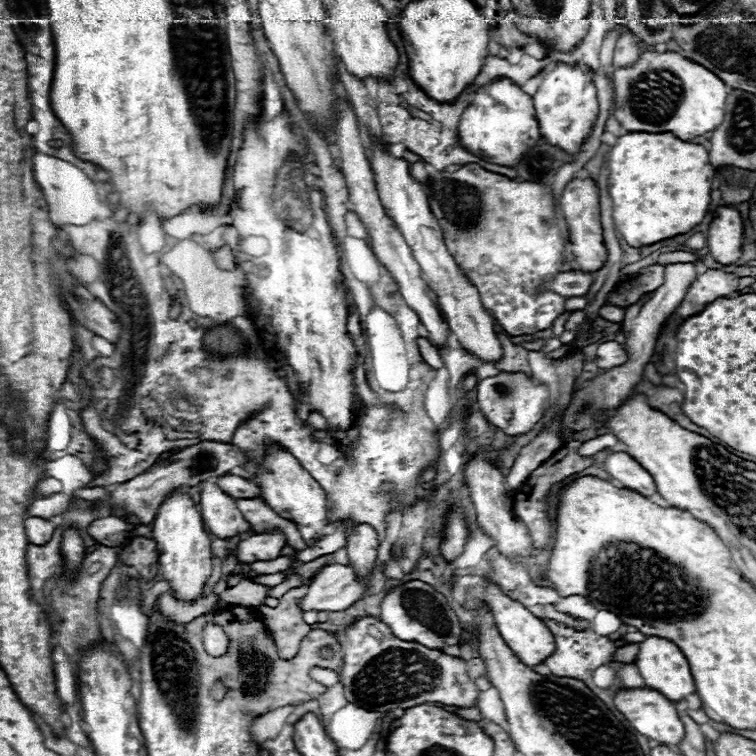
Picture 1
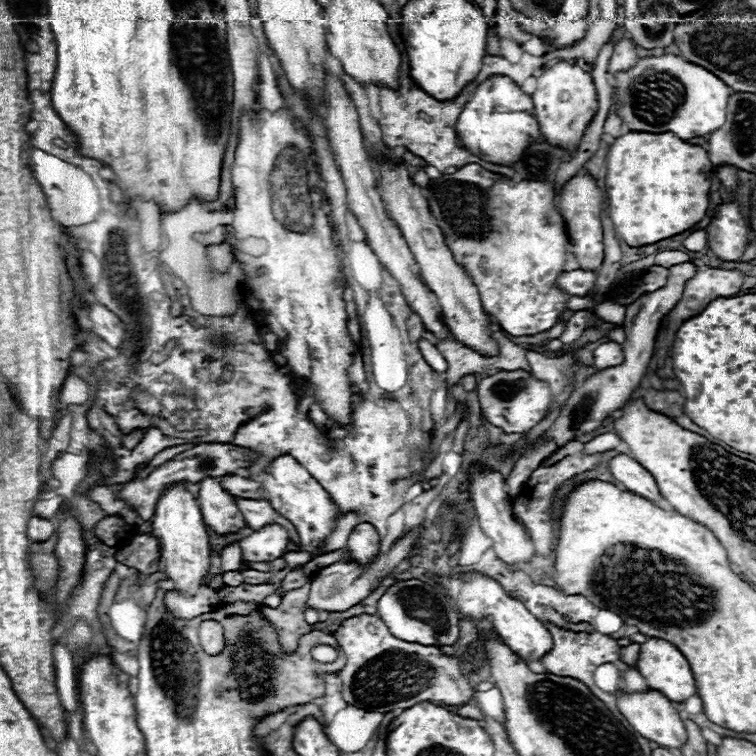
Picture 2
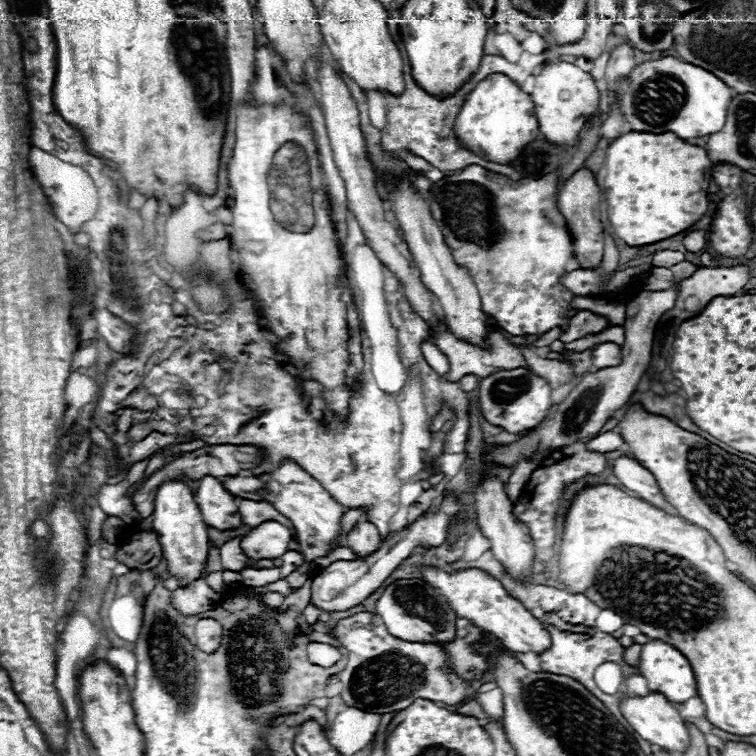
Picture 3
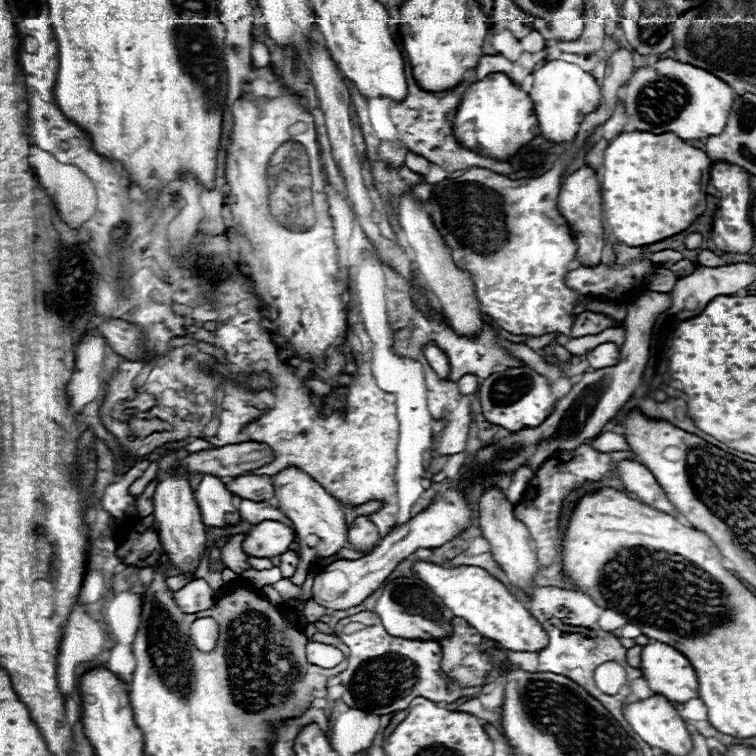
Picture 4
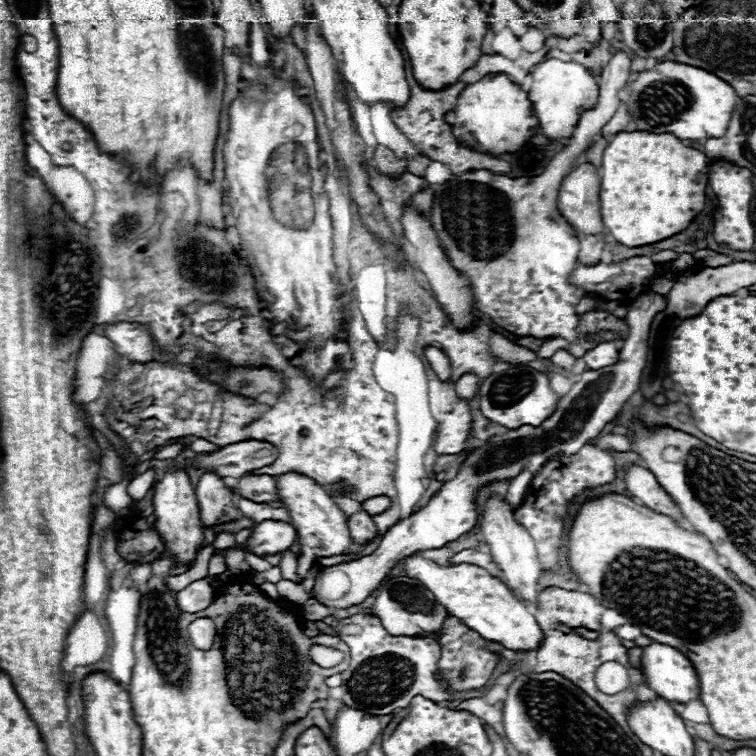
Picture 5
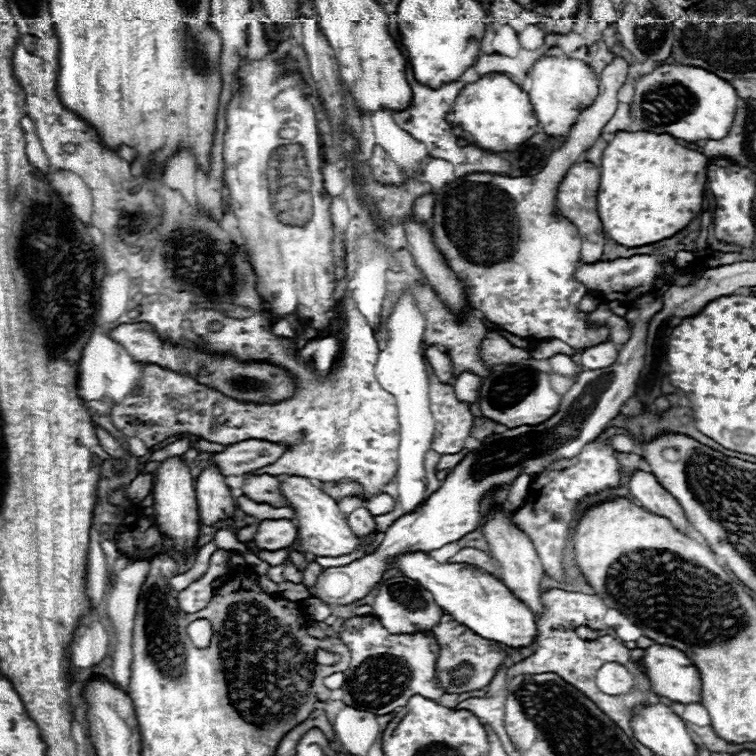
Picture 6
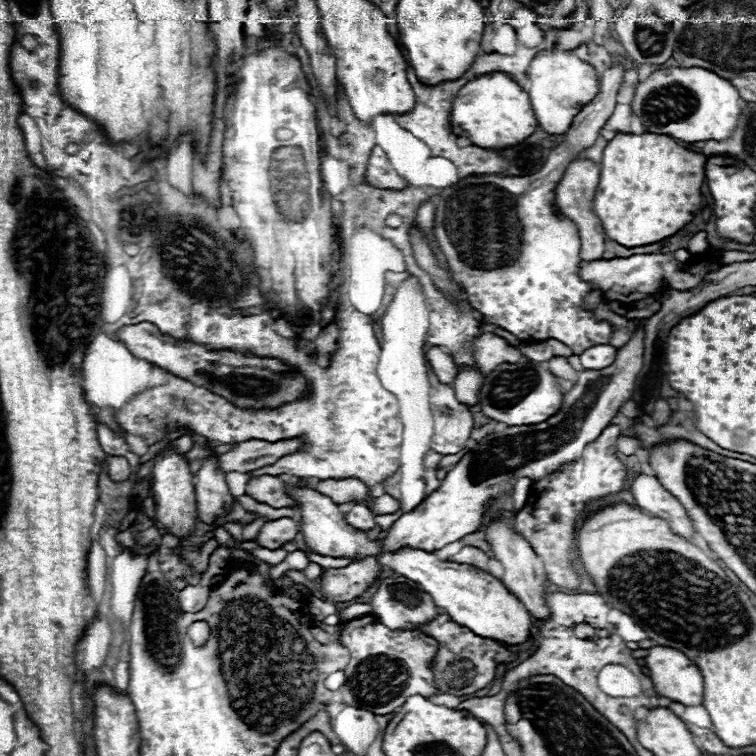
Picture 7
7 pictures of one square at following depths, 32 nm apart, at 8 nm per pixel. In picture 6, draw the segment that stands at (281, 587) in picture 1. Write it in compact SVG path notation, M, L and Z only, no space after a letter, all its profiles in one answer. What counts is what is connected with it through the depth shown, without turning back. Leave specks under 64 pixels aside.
M286 476L282 478L282 484L284 484L284 496L290 500L290 508L296 510L294 522L302 538L306 564L310 564L314 556L346 556L356 550L364 550L364 552L368 550L370 544L350 530L346 522L346 514L340 512L338 504L328 494L324 494L320 488L316 488L308 478Z

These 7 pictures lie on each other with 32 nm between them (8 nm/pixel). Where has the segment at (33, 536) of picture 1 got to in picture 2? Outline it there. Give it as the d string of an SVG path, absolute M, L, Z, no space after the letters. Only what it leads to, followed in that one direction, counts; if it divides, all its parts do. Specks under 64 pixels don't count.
M32 518L28 522L28 536L34 540L34 542L42 542L42 540L48 540L52 536L52 524L44 518Z

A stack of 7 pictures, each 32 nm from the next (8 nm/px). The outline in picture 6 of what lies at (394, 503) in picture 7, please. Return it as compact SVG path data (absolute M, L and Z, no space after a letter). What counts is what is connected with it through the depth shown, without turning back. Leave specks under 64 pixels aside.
M388 494L372 496L372 498L366 500L366 508L368 508L374 516L378 516L378 514L388 514L390 510L394 510L394 506L396 506L396 502L394 502L394 498L388 496Z

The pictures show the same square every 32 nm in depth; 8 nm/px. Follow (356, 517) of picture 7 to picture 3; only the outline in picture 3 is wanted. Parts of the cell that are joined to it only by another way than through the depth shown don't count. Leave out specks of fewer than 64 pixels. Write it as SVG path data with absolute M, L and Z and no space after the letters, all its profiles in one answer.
M358 520L356 526L348 532L348 548L352 548L360 558L370 556L378 546L382 538L376 530L376 526L368 520Z

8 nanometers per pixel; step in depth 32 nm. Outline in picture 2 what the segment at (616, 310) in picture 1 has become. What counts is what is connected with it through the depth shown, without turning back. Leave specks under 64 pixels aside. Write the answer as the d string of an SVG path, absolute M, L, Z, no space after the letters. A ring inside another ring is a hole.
M603 301L594 307L594 313L602 318L606 322L610 322L617 325L622 325L625 318L626 308L623 305L617 303ZM603 306L603 308L601 308Z

